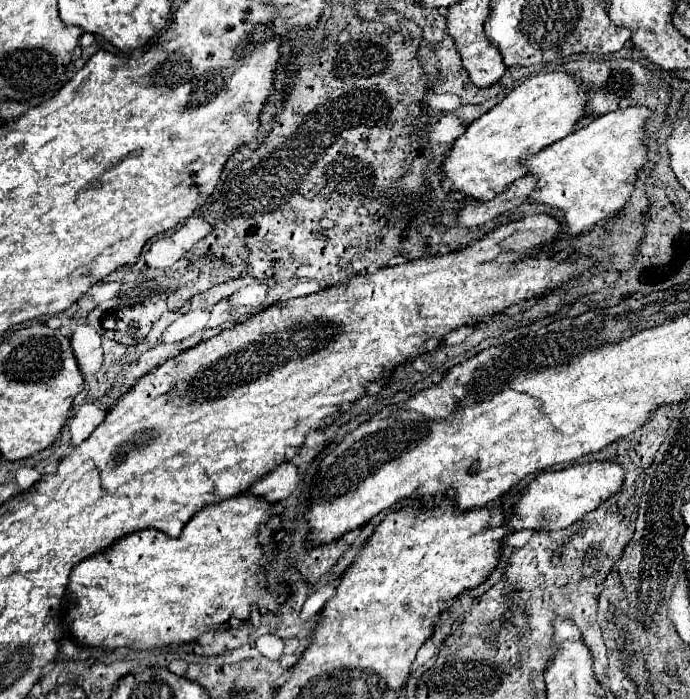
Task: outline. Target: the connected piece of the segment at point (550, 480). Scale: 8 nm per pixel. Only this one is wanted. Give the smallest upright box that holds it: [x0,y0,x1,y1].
[509,462,625,530]

